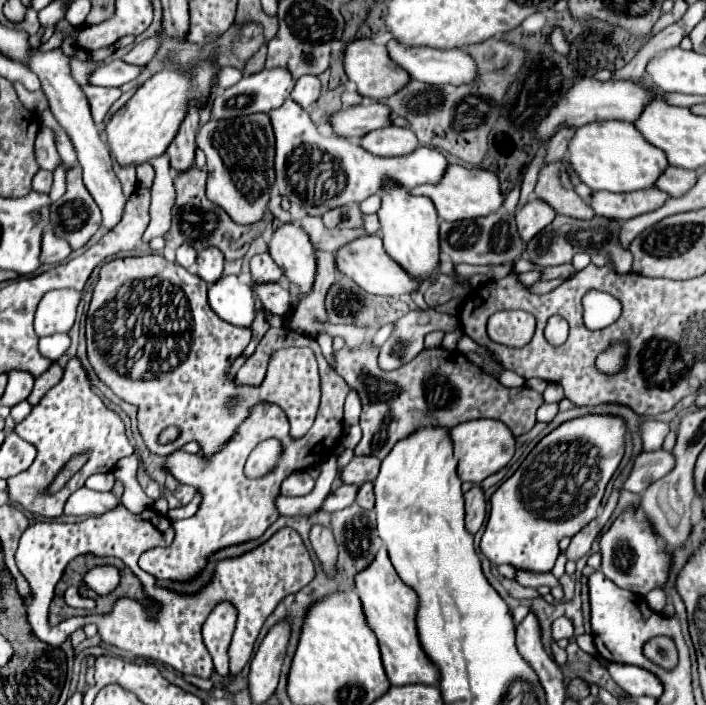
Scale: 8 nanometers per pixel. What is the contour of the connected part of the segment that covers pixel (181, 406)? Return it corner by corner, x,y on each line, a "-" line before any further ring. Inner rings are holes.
160,254
116,258
100,268
86,318
86,338
92,368
114,394
138,406
138,430
146,440
146,446
156,454
176,452
190,440
196,440
206,456
214,454
224,440
230,438
234,428
248,416
250,406
258,400
274,402
286,412
292,438
304,436
314,422
320,402
320,378
314,352
310,352
310,356
290,360
290,364
286,364
286,368
282,368
274,380
262,382
258,388
234,386
234,382
226,382
226,372
248,346
252,330
238,328
220,316
214,316
214,310
206,304
206,282
200,276
190,274
186,268
168,262
-
168,426
180,428
180,436
174,442
160,444
160,432

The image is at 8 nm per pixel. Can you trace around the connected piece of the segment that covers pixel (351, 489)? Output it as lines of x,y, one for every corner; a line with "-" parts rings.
342,484
338,490
330,492
330,496
326,498
322,510
326,510
326,512
342,510
342,508
350,506
356,500
356,494
358,494
358,486
356,484

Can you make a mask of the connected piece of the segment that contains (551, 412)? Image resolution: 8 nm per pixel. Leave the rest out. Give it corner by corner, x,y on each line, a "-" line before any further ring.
542,404
538,408
538,420
540,422
550,422
558,412
558,404

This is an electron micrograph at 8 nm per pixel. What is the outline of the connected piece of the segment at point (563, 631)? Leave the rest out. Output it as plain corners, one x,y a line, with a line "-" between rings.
556,618
552,622
552,636
554,640
560,640
560,638
570,639
574,636
574,626
568,618

